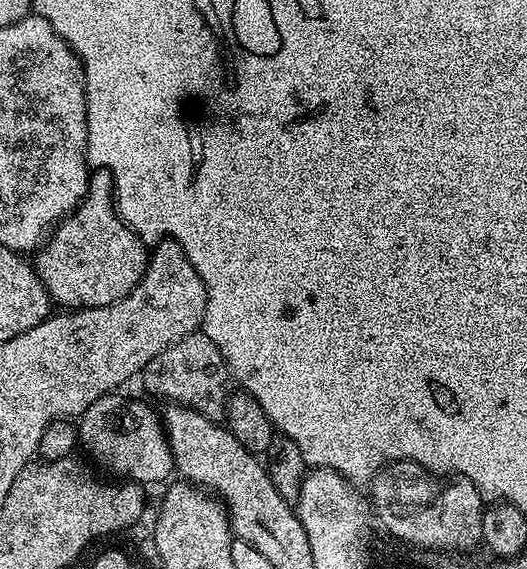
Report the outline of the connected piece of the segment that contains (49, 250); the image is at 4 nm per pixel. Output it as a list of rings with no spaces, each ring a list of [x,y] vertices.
[[[99,167],[90,174],[86,197],[34,254],[33,264],[52,302],[64,310],[74,311],[123,301],[142,279],[148,256],[148,246],[119,218],[115,209],[113,175]]]

